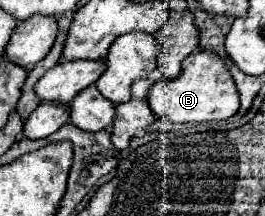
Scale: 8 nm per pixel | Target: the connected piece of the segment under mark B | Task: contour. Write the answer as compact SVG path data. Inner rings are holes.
M193 51L183 61L183 71L177 79L153 83L149 89L149 107L157 117L165 117L171 123L201 123L229 119L239 109L239 97L235 83L225 67L225 63L213 51Z

